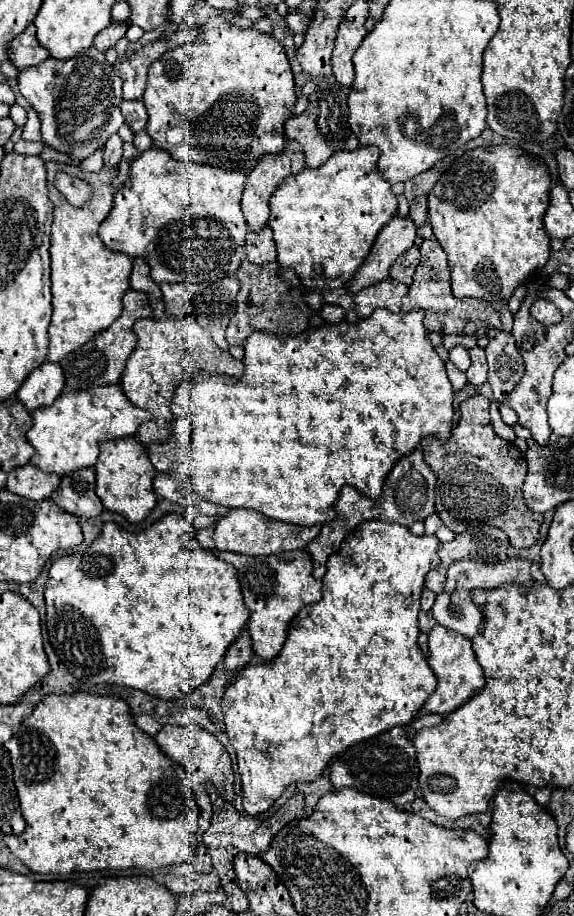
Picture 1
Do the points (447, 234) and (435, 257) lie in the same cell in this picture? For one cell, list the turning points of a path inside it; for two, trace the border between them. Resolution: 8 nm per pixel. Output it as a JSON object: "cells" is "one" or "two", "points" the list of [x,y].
{"cells":"two","points":[[435,237],[447,254],[451,272],[452,294],[456,298],[484,299],[493,303]]}

